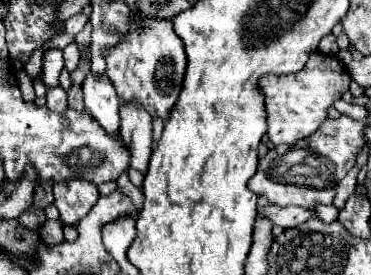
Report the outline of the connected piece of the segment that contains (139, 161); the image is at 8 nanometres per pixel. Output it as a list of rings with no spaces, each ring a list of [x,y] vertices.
[[[123,100],[119,111],[120,136],[131,154],[130,167],[145,174],[151,158],[151,116]]]

